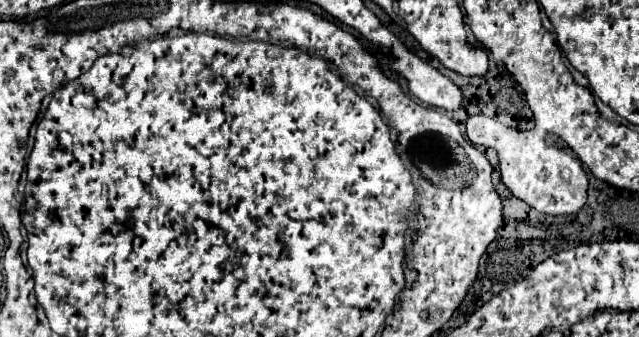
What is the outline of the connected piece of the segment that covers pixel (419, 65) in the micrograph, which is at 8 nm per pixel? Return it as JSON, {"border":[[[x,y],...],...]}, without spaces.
{"border":[[[394,56],[392,68],[410,82],[410,92],[424,104],[442,110],[464,108],[464,98],[458,86],[418,56]]]}

